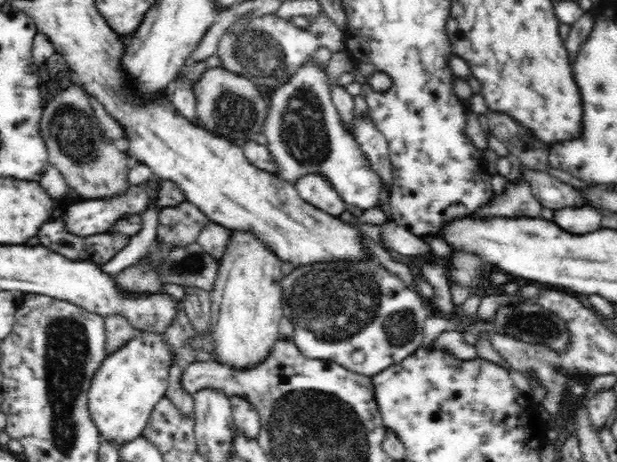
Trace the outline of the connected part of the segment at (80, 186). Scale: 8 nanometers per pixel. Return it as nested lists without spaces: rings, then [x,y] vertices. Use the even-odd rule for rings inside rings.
[[[65,82],[63,89],[50,97],[41,118],[41,135],[45,135],[49,161],[69,181],[68,187],[75,198],[117,197],[130,188],[131,156],[113,140],[105,140],[82,85]]]

